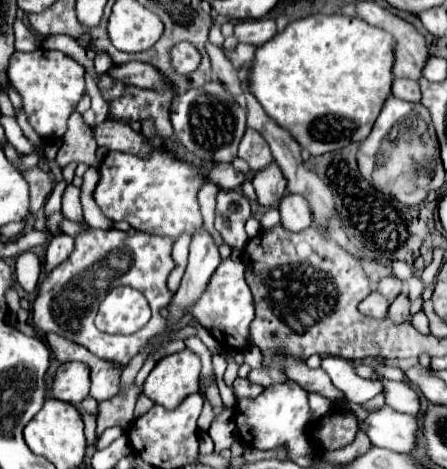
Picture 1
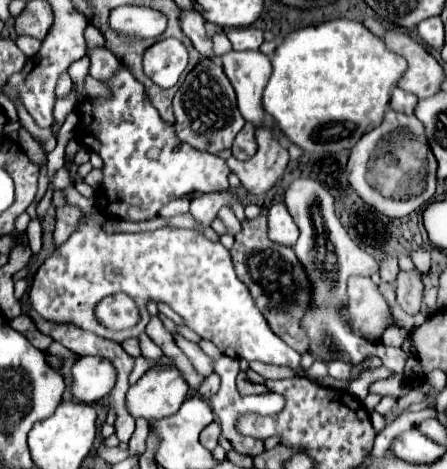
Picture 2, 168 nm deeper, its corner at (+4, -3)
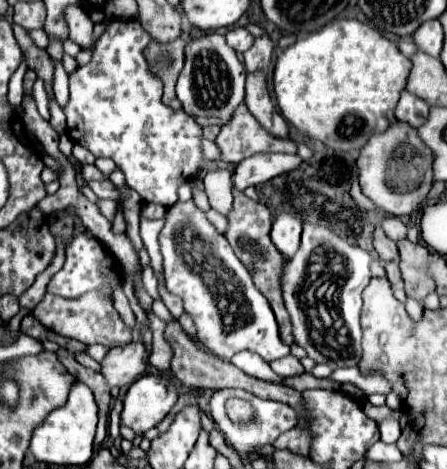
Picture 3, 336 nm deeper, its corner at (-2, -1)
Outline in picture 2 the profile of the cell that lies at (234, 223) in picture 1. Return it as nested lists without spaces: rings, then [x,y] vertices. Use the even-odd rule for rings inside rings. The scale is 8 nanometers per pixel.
[[[222,206],[216,220],[212,222],[212,228],[218,236],[222,234],[230,234],[230,236],[236,236],[240,232],[240,220],[234,216],[234,210],[232,208],[226,208]]]

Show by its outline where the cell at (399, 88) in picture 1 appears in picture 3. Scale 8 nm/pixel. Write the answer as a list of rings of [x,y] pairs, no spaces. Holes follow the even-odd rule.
[[[404,90],[396,106],[396,118],[406,124],[414,124],[414,128],[420,128],[428,120],[428,110],[430,106],[422,98]]]

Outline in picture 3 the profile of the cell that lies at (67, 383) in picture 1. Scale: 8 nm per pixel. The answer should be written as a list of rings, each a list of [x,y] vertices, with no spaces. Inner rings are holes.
[[[130,342],[118,348],[112,348],[110,354],[102,360],[102,376],[110,386],[132,384],[140,376],[146,374],[150,362],[150,354],[144,342]]]

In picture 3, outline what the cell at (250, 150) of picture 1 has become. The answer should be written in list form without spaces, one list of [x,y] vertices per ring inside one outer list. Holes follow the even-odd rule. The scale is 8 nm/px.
[[[240,104],[234,110],[234,116],[228,124],[222,126],[216,136],[216,144],[220,148],[224,162],[238,164],[240,160],[254,156],[258,152],[296,152],[298,144],[294,140],[282,140],[270,136],[258,120],[250,114],[246,104]]]

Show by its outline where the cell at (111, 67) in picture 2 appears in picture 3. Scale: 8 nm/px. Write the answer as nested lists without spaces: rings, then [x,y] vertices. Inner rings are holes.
[[[70,4],[70,8],[66,8],[66,24],[70,24],[70,38],[76,44],[80,44],[82,48],[92,46],[92,28],[94,28],[94,24],[80,6]]]

